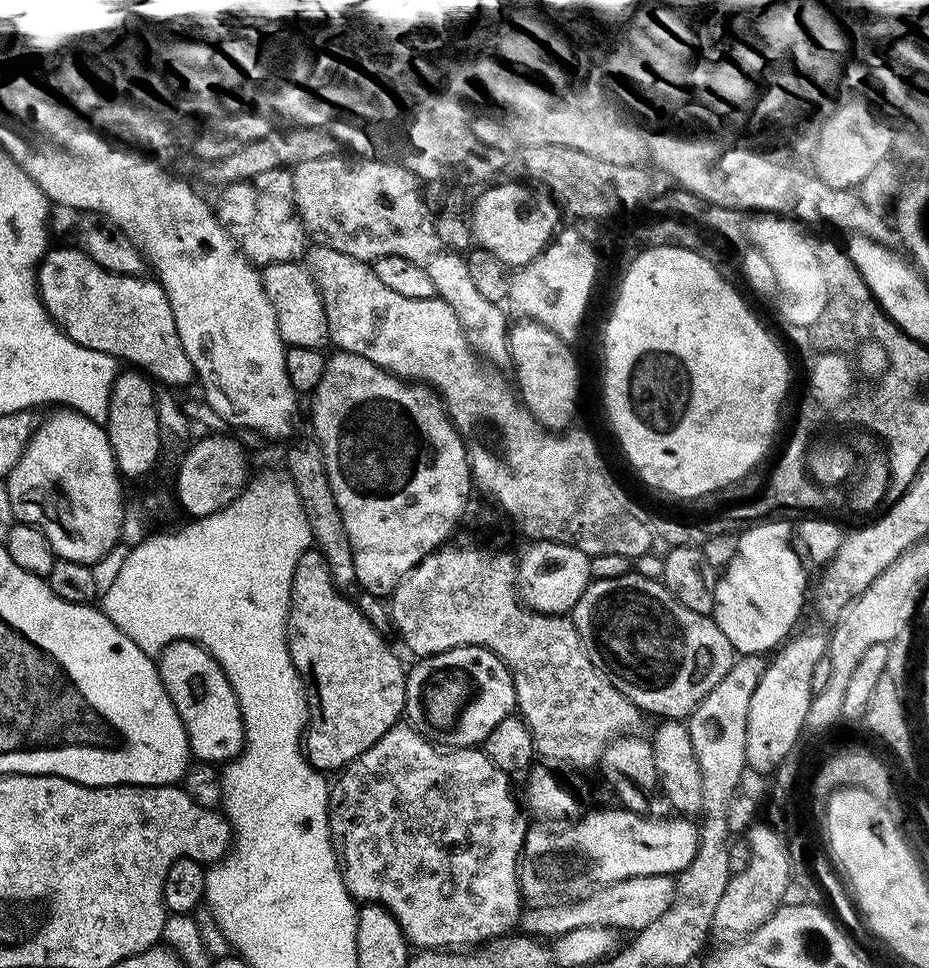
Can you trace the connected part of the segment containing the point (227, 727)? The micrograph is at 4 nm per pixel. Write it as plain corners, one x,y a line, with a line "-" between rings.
173,640
158,653
158,667
166,694
184,723
191,755
217,766
235,760
244,748
244,723
238,698
220,663
193,640

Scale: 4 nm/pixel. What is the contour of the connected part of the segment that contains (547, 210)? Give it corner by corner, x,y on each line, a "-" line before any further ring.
500,183
485,187
485,192
477,200
475,198
470,210
472,236
479,247
490,250
490,254
502,258
509,269
515,270
538,258
552,243
561,227
560,212
550,201
540,200
525,216
520,216
520,184

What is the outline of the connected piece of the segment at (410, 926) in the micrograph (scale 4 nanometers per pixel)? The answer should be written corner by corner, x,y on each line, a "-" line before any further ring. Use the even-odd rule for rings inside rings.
404,720
386,730
386,734
382,734
382,738
378,738
378,742
374,742
374,746
366,750
366,754
354,758
354,762
343,768
335,777
328,793
328,829
332,835
332,849
336,851
342,882
352,899
357,902
380,904
386,910
390,910
398,926
402,926
402,934
408,939
409,945
416,950
460,950
465,947
463,944
480,946
485,942
507,937
510,932
508,924
514,923
515,920
517,923
522,912
518,873
525,849
526,831
520,804
512,793
512,784
510,777
498,770
498,766
494,766
494,762
490,762
488,755
479,747
445,750

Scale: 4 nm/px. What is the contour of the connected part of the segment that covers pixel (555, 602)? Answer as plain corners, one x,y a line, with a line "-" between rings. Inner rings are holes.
553,540
532,542
527,546
524,557
518,560
518,591
524,603
533,612
545,612
548,616
571,613
590,583
590,557
572,544
559,544

